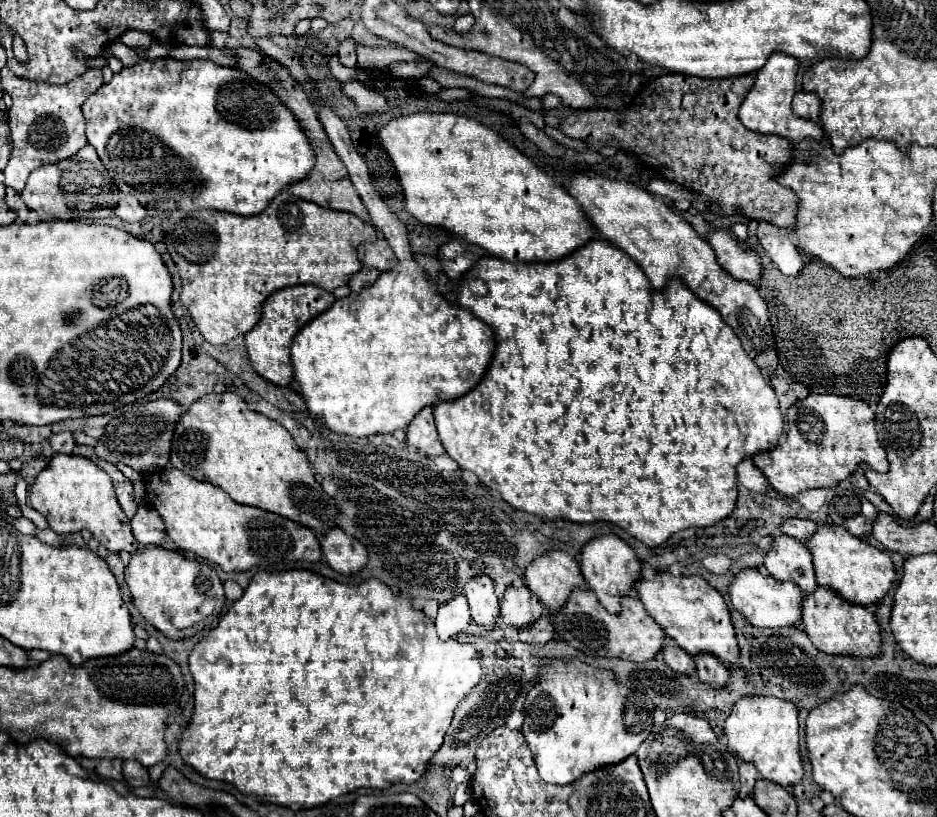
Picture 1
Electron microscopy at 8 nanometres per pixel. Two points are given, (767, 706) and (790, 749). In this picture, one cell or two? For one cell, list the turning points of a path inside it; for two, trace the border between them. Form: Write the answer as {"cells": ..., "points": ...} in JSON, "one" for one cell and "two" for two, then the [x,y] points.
{"cells":"one","points":[[772,732]]}

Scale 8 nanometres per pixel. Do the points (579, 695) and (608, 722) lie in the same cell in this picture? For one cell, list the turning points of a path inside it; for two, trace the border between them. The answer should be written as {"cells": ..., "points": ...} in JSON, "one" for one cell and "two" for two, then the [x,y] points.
{"cells":"one","points":[[593,707],[613,711]]}

